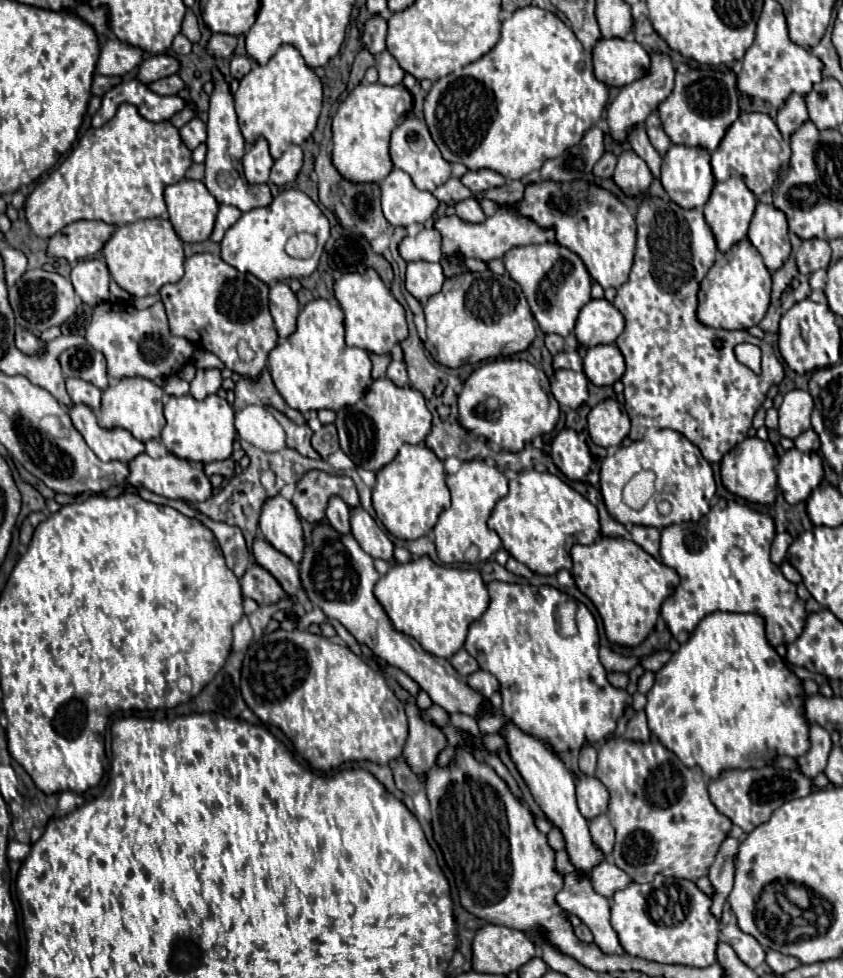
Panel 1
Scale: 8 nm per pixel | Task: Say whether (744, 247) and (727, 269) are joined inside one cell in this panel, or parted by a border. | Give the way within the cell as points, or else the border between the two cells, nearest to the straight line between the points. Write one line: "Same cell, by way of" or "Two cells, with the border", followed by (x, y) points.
Same cell, by way of (744, 273), (728, 272)

